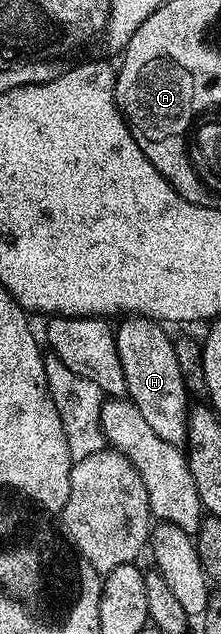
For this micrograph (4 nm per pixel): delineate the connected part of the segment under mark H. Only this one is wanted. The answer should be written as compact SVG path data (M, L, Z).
M127 315L122 322L122 325L117 325L114 345L120 366L124 368L126 396L140 410L141 417L152 426L157 437L181 445L186 439L186 380L182 377L178 352L165 332L167 329L159 321L150 320L147 316Z

